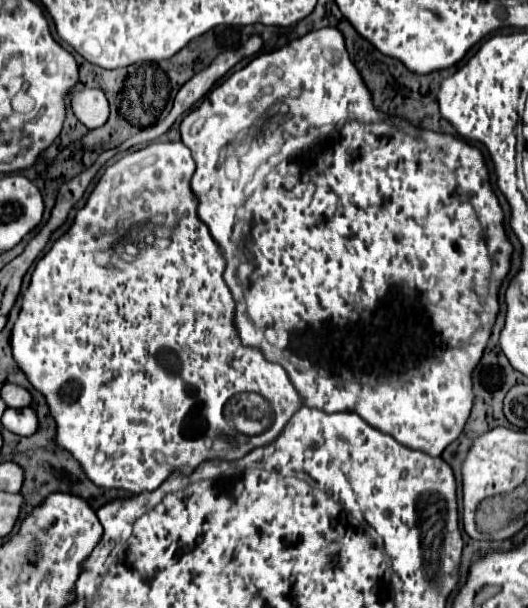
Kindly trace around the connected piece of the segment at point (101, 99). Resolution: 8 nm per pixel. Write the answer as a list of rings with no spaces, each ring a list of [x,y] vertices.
[[[87,88],[81,90],[73,96],[71,100],[73,104],[73,112],[75,116],[89,128],[95,130],[99,126],[103,126],[109,118],[109,102],[105,98],[105,94],[97,88]]]

